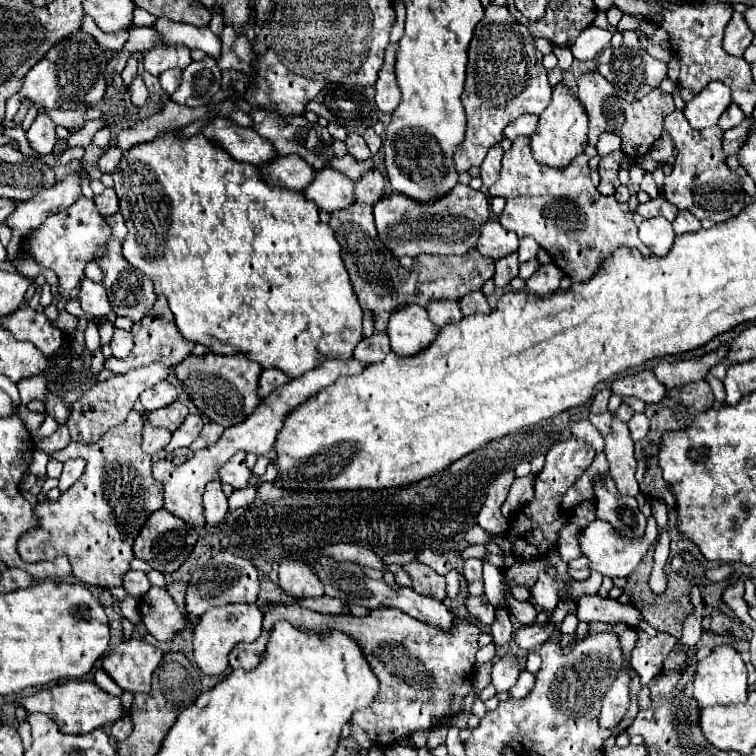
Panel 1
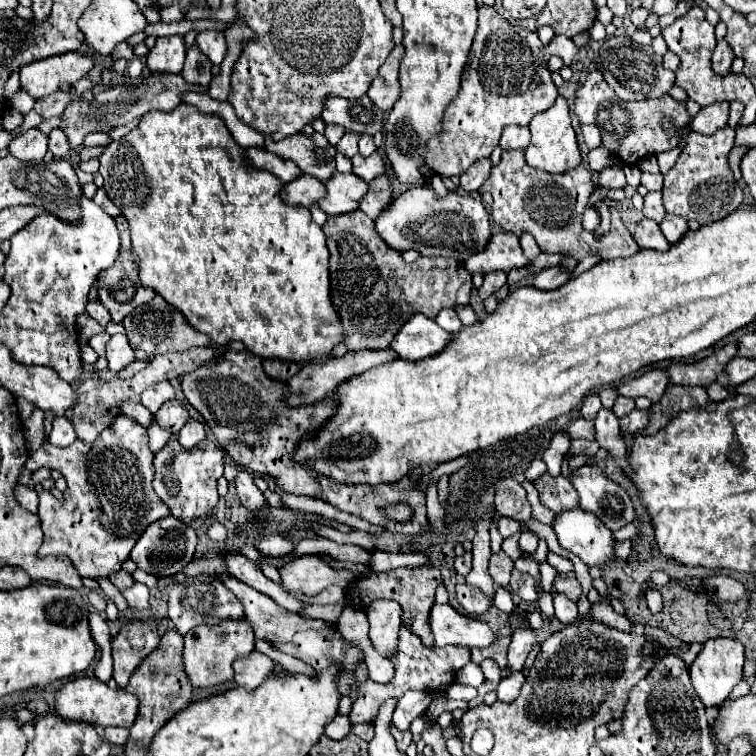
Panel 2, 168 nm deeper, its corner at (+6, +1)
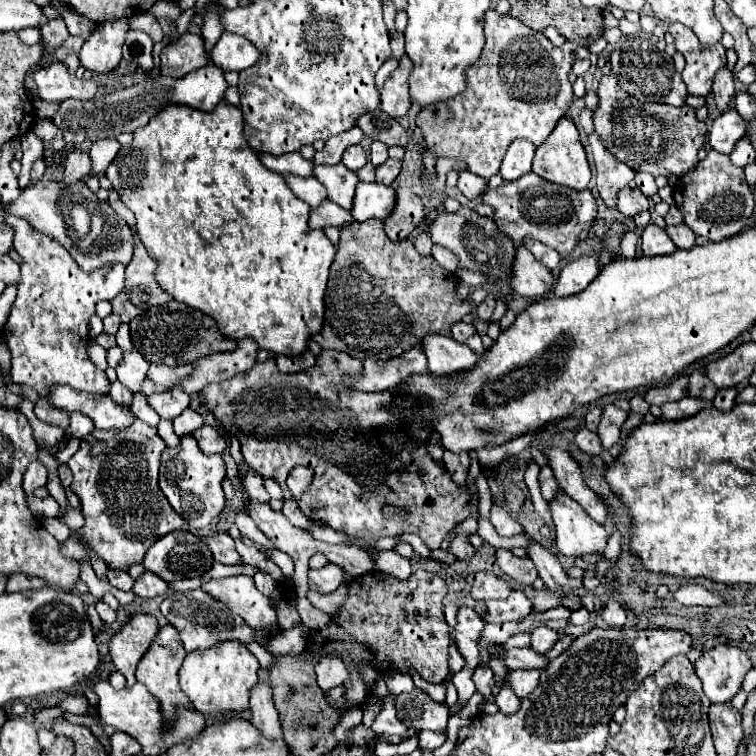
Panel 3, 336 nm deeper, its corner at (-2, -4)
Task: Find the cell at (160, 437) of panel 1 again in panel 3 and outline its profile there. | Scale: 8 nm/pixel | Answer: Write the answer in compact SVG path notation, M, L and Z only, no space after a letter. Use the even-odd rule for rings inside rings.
M113 382L113 384L111 384L109 396L113 398L113 402L117 402L119 406L125 406L125 408L129 408L131 402L133 402L133 392L127 390L121 382Z

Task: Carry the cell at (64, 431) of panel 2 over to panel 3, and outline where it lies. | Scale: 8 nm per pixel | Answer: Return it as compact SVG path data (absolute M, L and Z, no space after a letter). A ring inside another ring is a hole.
M73 412L69 416L69 432L73 438L85 438L87 434L93 432L93 422L85 414Z

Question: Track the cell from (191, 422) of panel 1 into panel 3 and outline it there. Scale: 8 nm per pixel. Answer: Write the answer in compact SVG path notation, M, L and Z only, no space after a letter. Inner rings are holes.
M203 424L199 430L193 432L193 436L195 436L195 440L199 442L199 448L205 454L223 454L225 438L217 428L213 428L209 424Z

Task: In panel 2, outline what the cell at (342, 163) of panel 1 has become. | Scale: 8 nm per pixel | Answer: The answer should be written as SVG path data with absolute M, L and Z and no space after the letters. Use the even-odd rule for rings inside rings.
M373 153L369 157L353 157L353 173L359 175L361 179L365 179L367 183L371 183L375 177L385 175L385 161L379 153Z

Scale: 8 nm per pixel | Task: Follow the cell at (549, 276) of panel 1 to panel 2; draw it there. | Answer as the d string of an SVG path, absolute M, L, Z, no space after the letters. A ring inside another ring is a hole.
M547 267L535 275L533 287L543 289L543 291L551 291L551 289L559 289L569 279L571 279L571 271L567 271L565 267Z

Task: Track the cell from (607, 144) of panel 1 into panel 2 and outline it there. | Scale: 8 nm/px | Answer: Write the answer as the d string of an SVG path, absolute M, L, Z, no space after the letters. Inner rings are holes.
M581 125L581 131L583 131L583 139L589 149L601 145L601 133L599 133L597 125Z

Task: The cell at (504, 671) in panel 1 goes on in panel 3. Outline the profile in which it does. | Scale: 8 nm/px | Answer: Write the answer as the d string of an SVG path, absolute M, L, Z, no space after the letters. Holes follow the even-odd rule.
M541 626L541 628L537 628L537 630L531 632L531 648L537 650L539 654L543 654L549 648L553 648L553 644L557 642L557 638L559 636L557 636L555 630L549 630L549 628Z

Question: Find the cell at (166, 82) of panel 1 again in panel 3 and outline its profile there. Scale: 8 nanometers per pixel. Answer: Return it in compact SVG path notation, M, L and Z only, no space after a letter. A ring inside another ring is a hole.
M295 152L295 154L285 154L285 156L281 156L281 158L273 158L271 154L259 154L259 158L261 158L261 162L269 168L269 170L273 170L273 172L279 172L279 174L287 174L287 172L291 172L291 174L299 174L299 176L311 176L311 162L309 160L305 160L299 152Z

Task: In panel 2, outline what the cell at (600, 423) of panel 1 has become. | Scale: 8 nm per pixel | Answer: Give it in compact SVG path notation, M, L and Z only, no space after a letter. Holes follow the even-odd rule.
M581 417L581 419L575 419L575 421L569 425L567 433L569 433L571 439L589 439L589 441L595 439L593 421L585 421L583 417Z

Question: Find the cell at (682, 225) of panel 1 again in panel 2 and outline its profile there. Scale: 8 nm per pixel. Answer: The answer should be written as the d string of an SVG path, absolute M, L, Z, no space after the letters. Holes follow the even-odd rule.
M667 215L661 223L661 231L663 235L667 237L669 243L677 243L689 229L687 229L687 221L681 219L681 217L673 217L673 215Z

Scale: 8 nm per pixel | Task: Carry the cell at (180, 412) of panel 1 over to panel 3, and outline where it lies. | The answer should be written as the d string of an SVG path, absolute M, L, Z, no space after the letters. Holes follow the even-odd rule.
M191 408L183 410L183 412L173 420L173 426L175 426L175 434L177 434L177 436L191 434L191 432L195 432L197 428L201 428L203 424L205 424L203 416L197 414L197 412L191 410Z

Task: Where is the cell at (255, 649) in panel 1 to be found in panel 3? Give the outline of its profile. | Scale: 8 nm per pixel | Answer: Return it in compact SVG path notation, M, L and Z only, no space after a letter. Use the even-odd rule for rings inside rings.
M257 682L251 690L251 722L271 740L281 738L281 720L279 712L273 706L273 690L265 686L263 682Z

